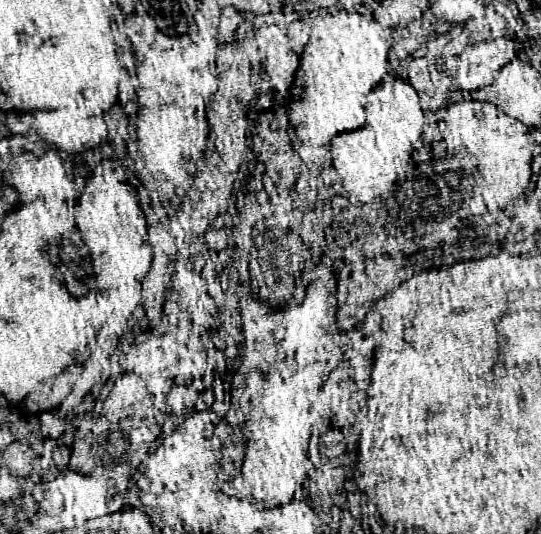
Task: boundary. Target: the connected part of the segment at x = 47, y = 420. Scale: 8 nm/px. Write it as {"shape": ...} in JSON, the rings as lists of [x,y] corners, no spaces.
{"shape":[[[45,412],[43,414],[43,430],[49,438],[57,438],[63,430],[63,420],[59,420],[59,416],[53,412]]]}

